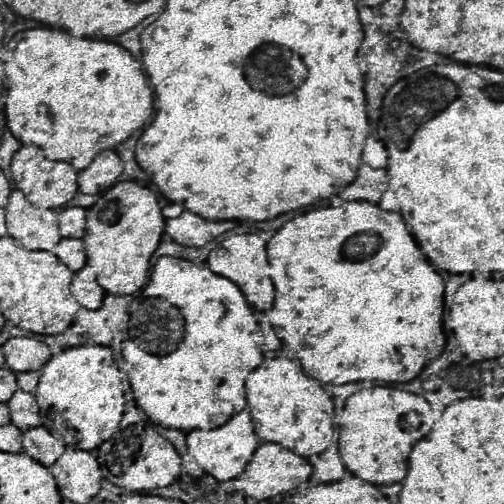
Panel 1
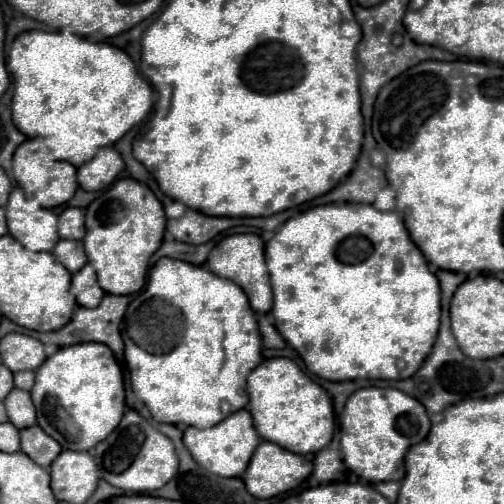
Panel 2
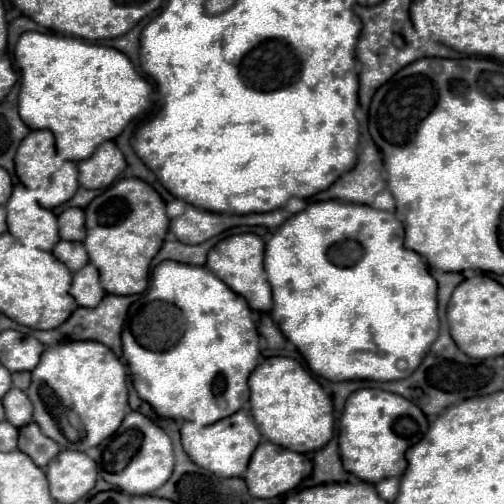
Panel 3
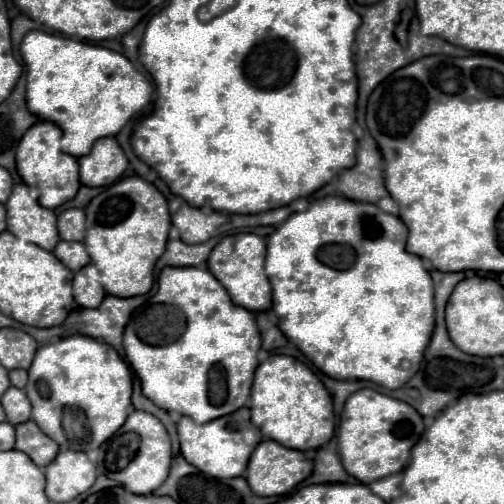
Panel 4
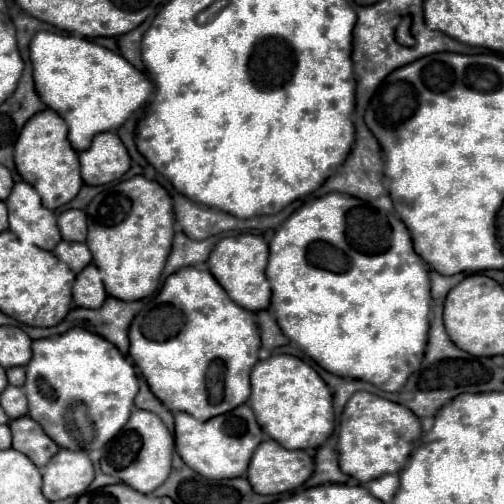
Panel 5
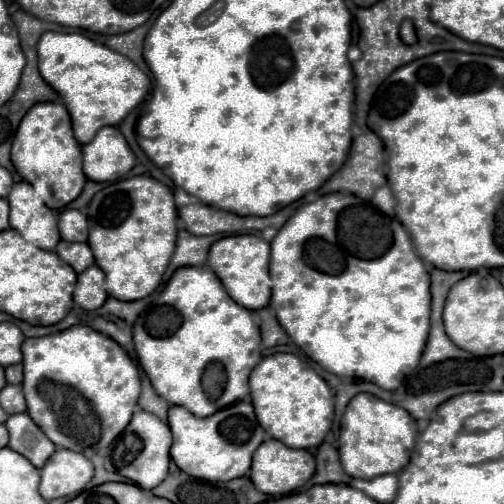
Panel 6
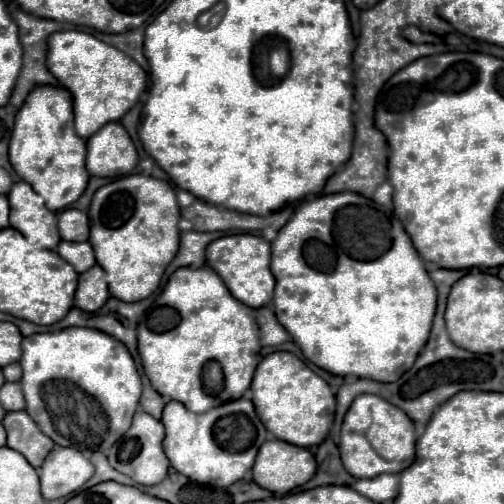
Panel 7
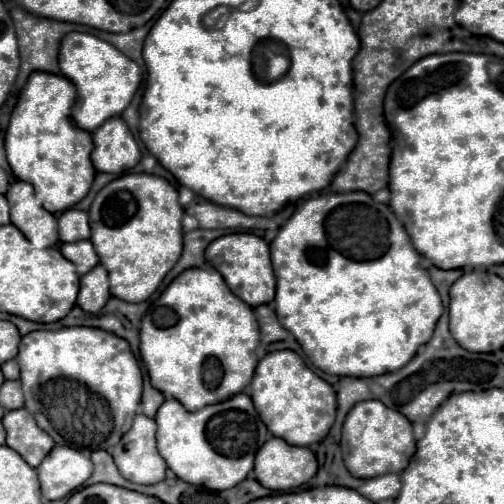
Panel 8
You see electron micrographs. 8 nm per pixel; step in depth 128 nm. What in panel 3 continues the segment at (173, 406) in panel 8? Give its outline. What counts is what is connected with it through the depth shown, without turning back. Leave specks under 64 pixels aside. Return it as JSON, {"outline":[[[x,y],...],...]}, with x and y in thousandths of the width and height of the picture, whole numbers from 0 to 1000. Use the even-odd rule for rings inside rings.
{"outline":[[[472,813],[468,821],[444,833],[433,833],[429,841],[417,841],[417,845],[389,845],[381,837],[365,837],[357,849],[357,861],[361,861],[365,897],[377,905],[377,913],[437,948],[480,944],[500,897],[520,873],[492,813]]]}

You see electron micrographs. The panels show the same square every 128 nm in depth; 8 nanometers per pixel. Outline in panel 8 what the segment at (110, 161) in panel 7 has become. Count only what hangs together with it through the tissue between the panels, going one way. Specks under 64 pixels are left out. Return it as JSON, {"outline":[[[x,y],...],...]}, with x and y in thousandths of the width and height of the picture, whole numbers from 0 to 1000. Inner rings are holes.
{"outline":[[[230,230],[183,262],[183,325],[194,341],[246,345],[278,321],[278,294],[250,242]]]}

